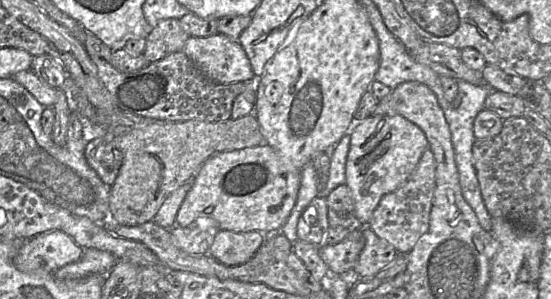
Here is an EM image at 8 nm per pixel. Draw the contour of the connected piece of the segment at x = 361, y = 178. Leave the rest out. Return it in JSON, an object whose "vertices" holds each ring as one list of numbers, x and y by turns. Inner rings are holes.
{"vertices":[[373,115,357,124,347,156,346,185,351,191,360,226,368,226,383,196,406,183,428,148,425,133,401,115]]}

